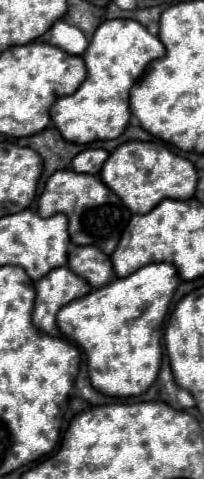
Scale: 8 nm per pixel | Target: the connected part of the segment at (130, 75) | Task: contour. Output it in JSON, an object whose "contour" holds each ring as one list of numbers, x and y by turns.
{"contour":[[107,20,103,22,85,54,85,66,87,66,87,78,77,88,75,94,63,96,51,106,51,120,55,128,61,132,61,136,67,142,73,144,89,144,97,140,113,140,123,134,127,122,129,122,129,90,133,82,145,72,145,66,155,60,163,58,165,46,161,40,147,32,145,26,141,26,135,20]]}

